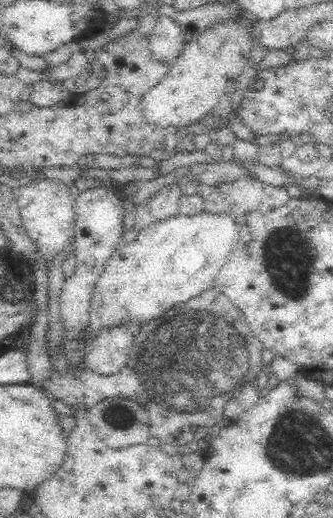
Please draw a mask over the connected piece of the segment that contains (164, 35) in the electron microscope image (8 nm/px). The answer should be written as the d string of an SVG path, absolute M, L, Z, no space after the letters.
M162 16L158 21L154 33L150 36L150 51L158 61L172 61L177 59L182 49L183 35L176 21Z

